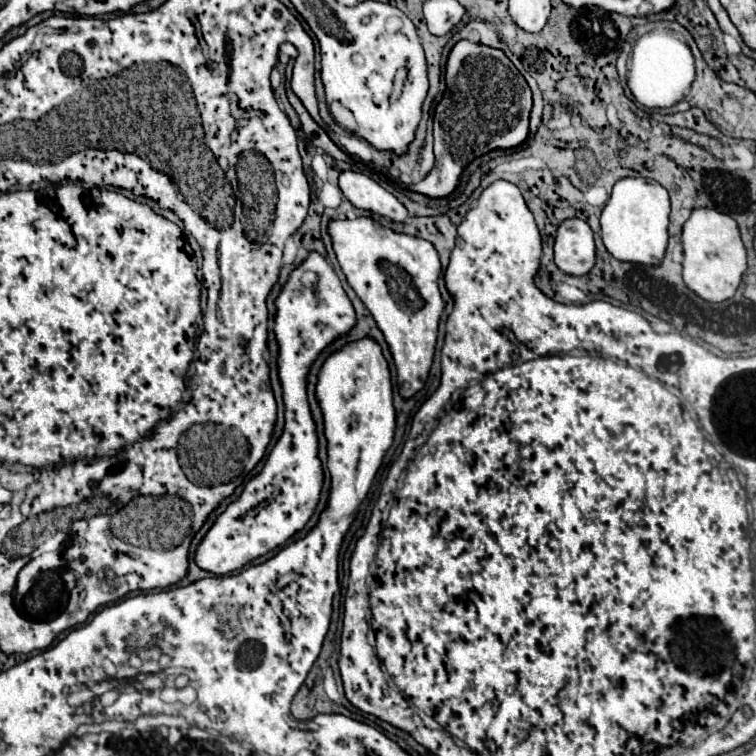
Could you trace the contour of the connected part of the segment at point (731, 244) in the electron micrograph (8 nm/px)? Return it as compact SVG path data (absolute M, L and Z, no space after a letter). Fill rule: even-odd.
M695 209L683 225L683 281L705 301L731 299L747 269L747 251L733 217L715 209Z

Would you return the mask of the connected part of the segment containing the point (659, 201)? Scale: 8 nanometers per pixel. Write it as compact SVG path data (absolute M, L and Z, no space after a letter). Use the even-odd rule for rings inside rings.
M625 177L615 183L609 203L601 213L601 237L607 251L629 263L639 263L647 267L661 265L667 249L667 223L669 223L669 195L653 179Z

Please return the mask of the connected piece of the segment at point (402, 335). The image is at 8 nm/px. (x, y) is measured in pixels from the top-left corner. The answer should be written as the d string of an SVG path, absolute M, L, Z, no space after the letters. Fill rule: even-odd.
M369 217L331 221L329 233L341 271L381 329L397 369L401 397L413 397L425 383L437 341L443 299L439 293L441 263L435 247L419 237L399 235Z

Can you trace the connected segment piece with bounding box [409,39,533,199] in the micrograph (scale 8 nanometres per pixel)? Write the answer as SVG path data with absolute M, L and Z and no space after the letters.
M463 39L453 47L447 61L445 81L447 89L433 115L435 167L423 181L409 187L431 199L451 195L459 187L461 175L473 159L483 157L489 151L523 145L529 135L529 115L533 107L527 81L505 53L475 41Z

